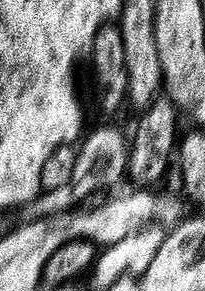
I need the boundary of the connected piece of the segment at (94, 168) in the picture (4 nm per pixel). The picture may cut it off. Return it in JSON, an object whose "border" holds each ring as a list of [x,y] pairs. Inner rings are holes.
{"border":[[[99,128],[91,137],[89,136],[82,141],[83,148],[81,147],[79,152],[71,181],[57,190],[40,194],[29,206],[32,217],[52,216],[78,209],[89,195],[98,191],[114,190],[113,188],[125,180],[128,175],[127,164],[131,160],[128,137],[123,137],[123,132],[119,128]]]}

